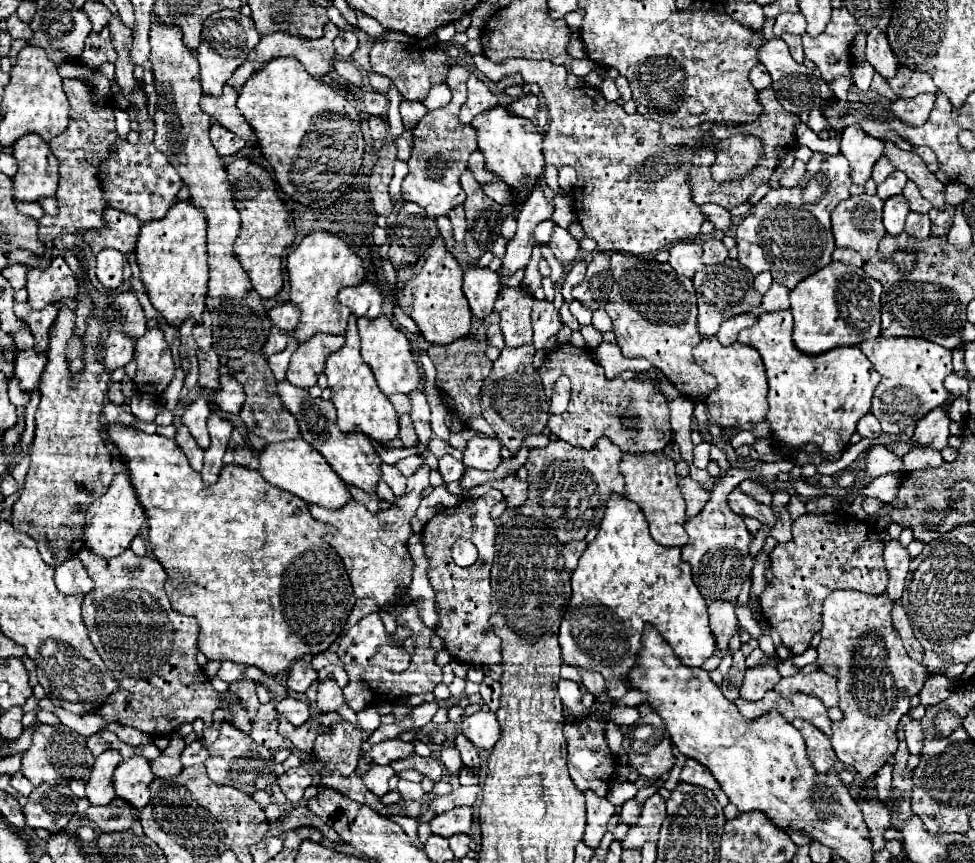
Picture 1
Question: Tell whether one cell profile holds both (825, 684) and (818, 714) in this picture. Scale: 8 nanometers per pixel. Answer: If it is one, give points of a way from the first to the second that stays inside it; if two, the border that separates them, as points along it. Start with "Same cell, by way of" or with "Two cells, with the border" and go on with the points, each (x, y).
Two cells, with the border (774, 689), (784, 698), (792, 697), (797, 693), (812, 695), (819, 698), (828, 708)

